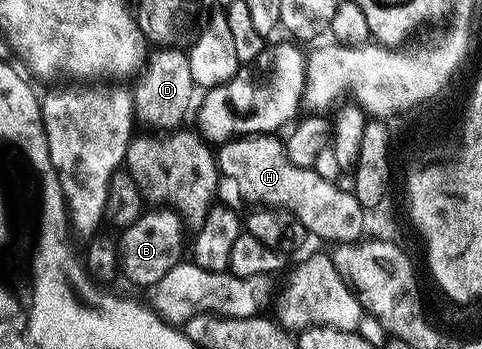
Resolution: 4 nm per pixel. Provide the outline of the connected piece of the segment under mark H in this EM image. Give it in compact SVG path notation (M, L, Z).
M253 134L251 136L237 136L227 144L219 145L218 168L236 183L240 196L252 206L263 206L268 210L283 210L288 212L298 222L302 222L305 233L317 236L320 240L336 240L335 242L352 242L357 239L356 234L362 230L362 206L356 201L355 195L343 193L334 180L327 180L317 174L315 167L303 168L290 162L283 139L276 134Z

